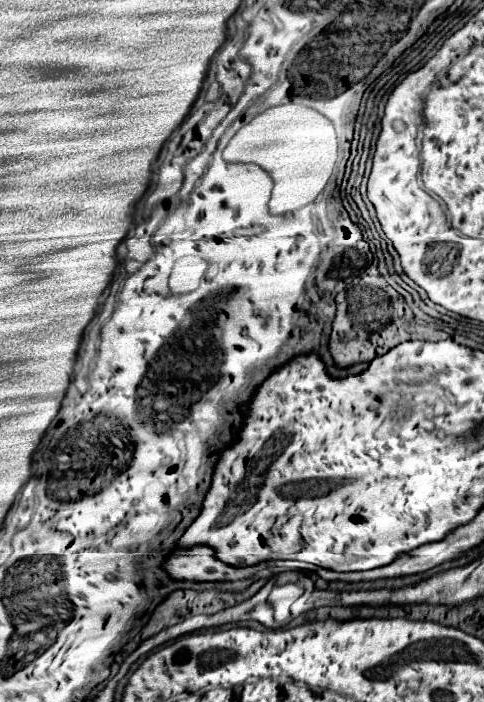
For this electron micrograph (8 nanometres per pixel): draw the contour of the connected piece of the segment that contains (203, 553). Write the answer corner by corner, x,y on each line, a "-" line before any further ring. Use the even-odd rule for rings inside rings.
206,546
176,552
162,564
162,570
178,582
230,582
252,576
248,568
230,568
228,564
218,562
214,552

